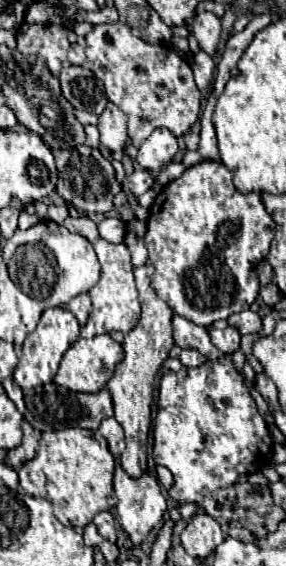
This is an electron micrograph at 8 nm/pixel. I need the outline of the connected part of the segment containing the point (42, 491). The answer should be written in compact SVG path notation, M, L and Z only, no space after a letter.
M44 431L38 455L18 471L19 489L50 501L54 515L62 525L86 527L88 523L92 523L98 511L110 511L116 505L116 495L112 489L114 467L114 455L110 453L106 439L98 431Z

